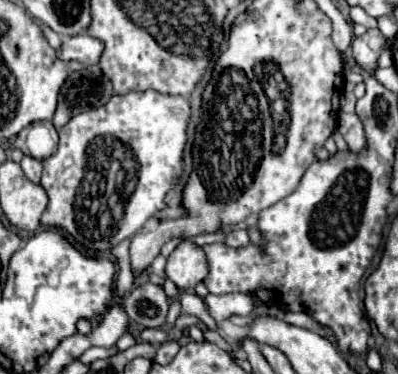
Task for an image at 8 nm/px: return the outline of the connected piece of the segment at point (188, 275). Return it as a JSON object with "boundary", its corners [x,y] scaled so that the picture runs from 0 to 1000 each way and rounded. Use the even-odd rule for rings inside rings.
{"boundary":[[[460,639],[440,671],[420,687],[420,741],[450,773],[485,773],[500,751],[510,751],[525,730],[525,703],[510,660],[490,655],[475,639]]]}

